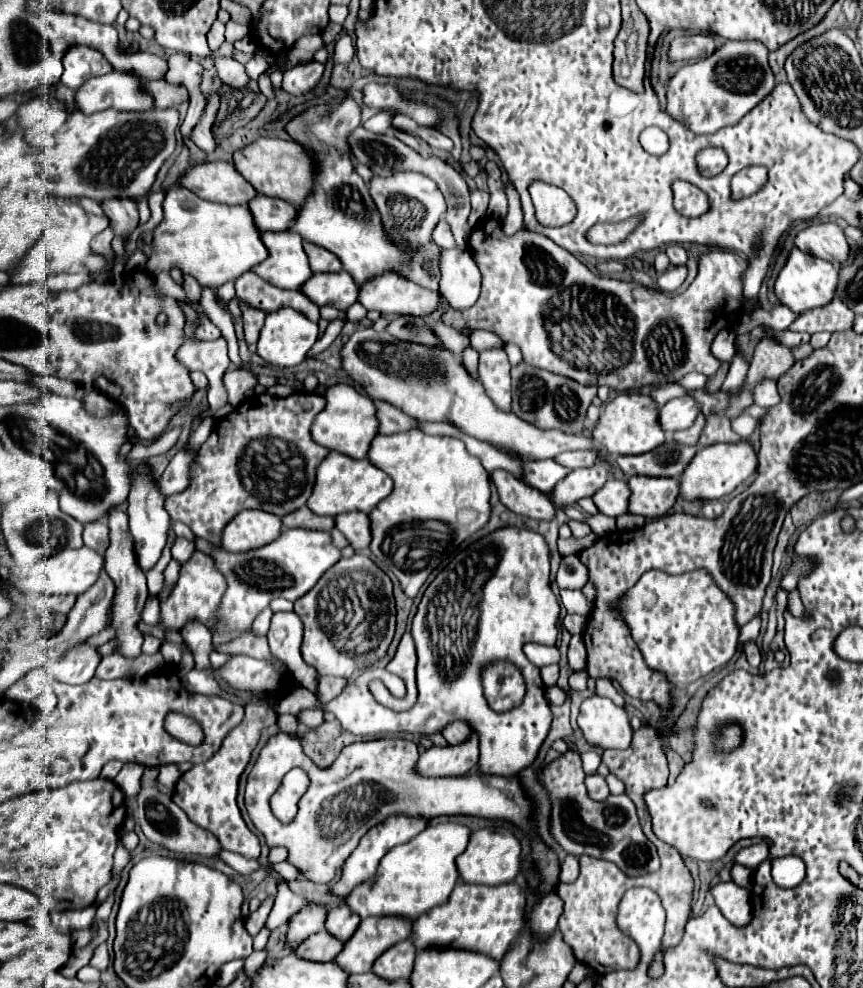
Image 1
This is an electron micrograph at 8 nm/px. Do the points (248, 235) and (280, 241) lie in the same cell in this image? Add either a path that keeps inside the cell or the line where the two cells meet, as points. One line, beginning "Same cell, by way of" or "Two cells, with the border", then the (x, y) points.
Two cells, with the border (252, 271), (253, 266), (266, 260), (269, 255), (267, 247), (261, 240), (261, 233)

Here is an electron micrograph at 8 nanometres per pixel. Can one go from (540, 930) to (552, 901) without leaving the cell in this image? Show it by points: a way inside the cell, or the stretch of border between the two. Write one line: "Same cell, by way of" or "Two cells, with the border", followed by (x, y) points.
Same cell, by way of (549, 922)

